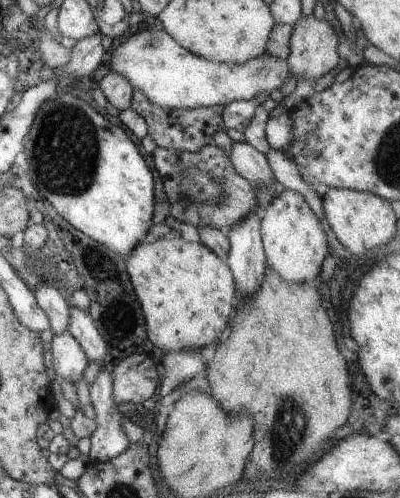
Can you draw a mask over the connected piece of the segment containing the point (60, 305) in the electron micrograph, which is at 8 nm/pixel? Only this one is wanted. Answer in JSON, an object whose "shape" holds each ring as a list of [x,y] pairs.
{"shape":[[[41,282],[30,290],[37,305],[49,316],[51,331],[60,334],[67,330],[70,307],[65,296],[62,296],[51,282]]]}

